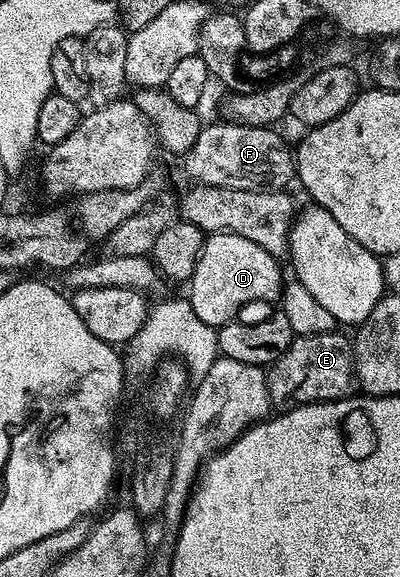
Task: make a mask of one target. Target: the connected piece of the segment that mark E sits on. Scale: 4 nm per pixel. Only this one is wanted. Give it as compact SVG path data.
M336 330L318 335L298 335L287 353L269 364L265 376L269 402L278 412L308 403L332 403L334 399L346 398L355 387L353 343L350 336L348 339Z

